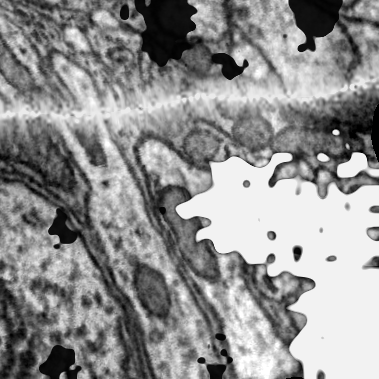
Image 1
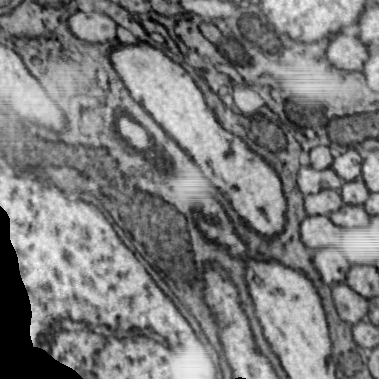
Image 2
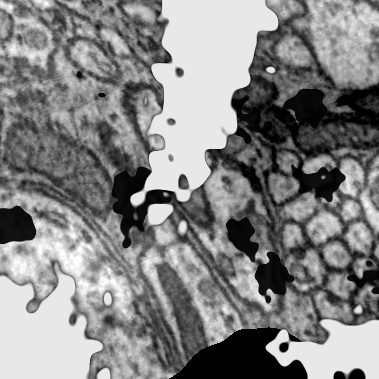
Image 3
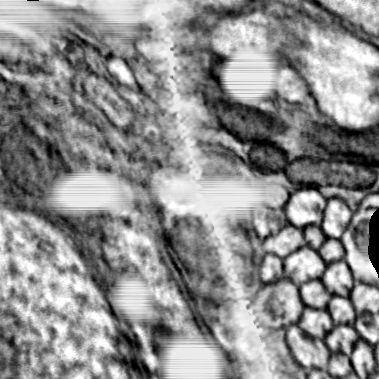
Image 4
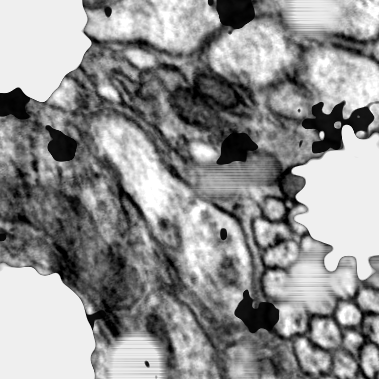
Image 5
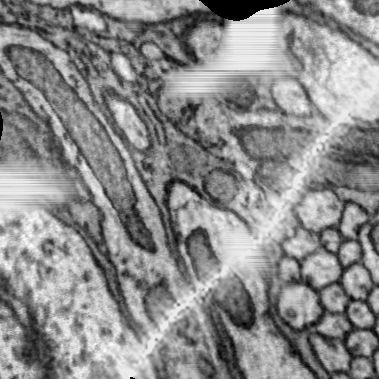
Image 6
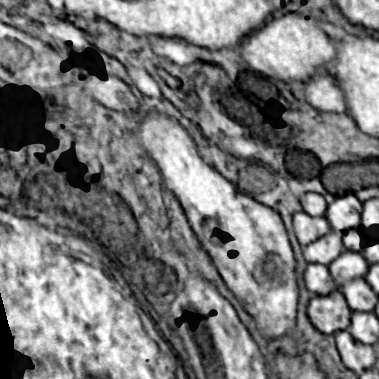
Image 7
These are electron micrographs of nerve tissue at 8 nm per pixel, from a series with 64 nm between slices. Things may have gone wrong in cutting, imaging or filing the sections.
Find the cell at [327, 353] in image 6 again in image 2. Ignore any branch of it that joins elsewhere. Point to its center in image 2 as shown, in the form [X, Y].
[353, 310]

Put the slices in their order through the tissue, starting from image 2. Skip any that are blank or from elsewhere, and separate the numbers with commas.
2, 5, 7, 3, 4, 1, 6

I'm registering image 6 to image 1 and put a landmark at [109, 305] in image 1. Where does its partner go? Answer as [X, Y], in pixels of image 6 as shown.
[123, 338]

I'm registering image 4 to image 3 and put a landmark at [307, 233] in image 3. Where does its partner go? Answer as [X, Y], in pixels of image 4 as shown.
[287, 268]

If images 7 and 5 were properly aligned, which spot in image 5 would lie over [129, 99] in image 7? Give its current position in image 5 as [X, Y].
[88, 103]

